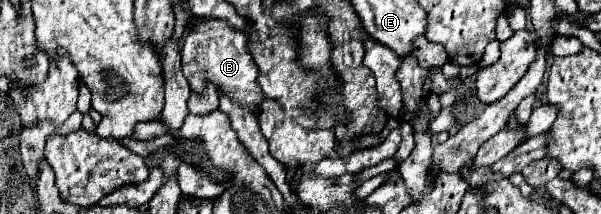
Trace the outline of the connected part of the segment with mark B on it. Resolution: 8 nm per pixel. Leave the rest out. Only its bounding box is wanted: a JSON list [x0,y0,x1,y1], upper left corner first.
[181,19,261,107]

